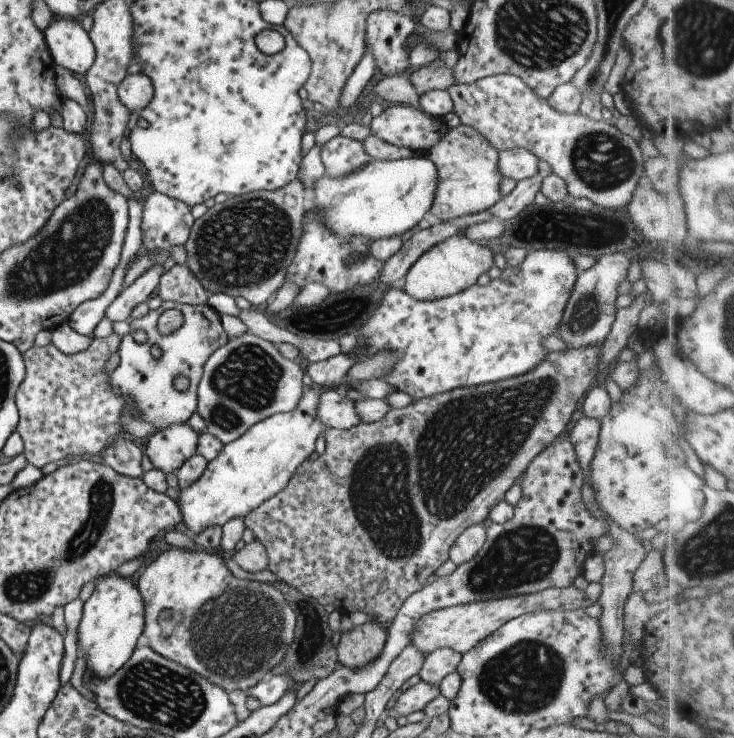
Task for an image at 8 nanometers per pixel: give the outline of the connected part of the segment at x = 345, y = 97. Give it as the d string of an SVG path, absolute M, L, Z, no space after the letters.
M365 51L362 60L360 60L354 72L352 72L352 76L348 78L348 82L342 88L340 106L352 106L358 100L358 96L366 90L366 86L370 84L370 80L374 78L376 70L378 68L376 68L376 62L374 62L372 52Z

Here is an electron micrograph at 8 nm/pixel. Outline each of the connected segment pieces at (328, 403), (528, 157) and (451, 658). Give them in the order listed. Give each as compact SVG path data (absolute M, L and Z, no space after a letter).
M325 392L318 402L318 420L325 428L349 429L362 424L354 400L340 399L338 393Z
M522 147L500 150L498 170L502 178L508 177L517 181L532 178L538 174L538 157Z
M450 647L434 650L424 659L419 675L421 680L439 686L447 674L456 671L461 661L462 654Z

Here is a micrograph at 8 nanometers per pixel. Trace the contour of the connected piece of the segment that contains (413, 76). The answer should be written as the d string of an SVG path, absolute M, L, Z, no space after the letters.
M442 59L409 71L408 78L412 80L412 84L418 92L418 98L430 90L447 90L450 84L455 83L453 68L448 68L442 63Z

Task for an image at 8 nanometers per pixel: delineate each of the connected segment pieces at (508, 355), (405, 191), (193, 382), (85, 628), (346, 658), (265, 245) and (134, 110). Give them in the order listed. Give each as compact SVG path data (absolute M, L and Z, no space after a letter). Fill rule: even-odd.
M536 250L529 252L520 266L504 268L500 276L491 280L488 286L476 283L464 292L438 300L420 302L408 296L401 285L395 285L386 292L374 316L360 330L340 338L341 353L354 356L356 362L360 363L384 350L394 352L396 364L382 380L416 401L460 387L516 378L534 370L548 356L544 338L559 330L562 312L578 275L574 258L566 250Z
M426 154L398 160L373 158L362 168L342 178L330 178L324 174L320 180L316 180L312 186L312 208L322 212L322 224L332 236L346 242L356 236L364 236L373 243L414 230L424 214L429 214L436 188L438 170Z
M164 301L158 309L150 310L150 316L141 317L129 321L131 332L122 336L120 344L118 344L118 354L120 362L113 372L108 374L108 382L110 388L114 390L114 394L128 394L132 396L132 400L137 402L136 408L142 414L142 421L145 421L156 428L156 432L172 426L172 424L188 424L188 420L197 408L197 392L198 384L203 378L204 367L208 357L216 352L221 346L229 341L227 332L224 330L221 322L221 315L210 307L208 304L182 304L180 302ZM166 310L178 310L182 312L182 325L175 332L168 335L160 334L158 330L158 318L162 316ZM143 330L147 335L145 342L137 342L133 336L134 332ZM152 348L161 350L160 358L156 359L152 356ZM178 375L189 378L189 387L185 391L177 390L174 387L174 378Z
M112 572L98 579L91 596L83 604L82 620L78 624L78 644L82 646L81 652L84 654L85 664L98 680L106 680L114 676L124 663L128 662L134 648L140 643L142 628L146 628L145 614L142 594L130 577L122 577Z
M374 620L355 626L341 636L337 645L337 660L352 670L364 668L380 656L386 638L386 627Z
M295 178L280 190L230 195L225 202L216 203L208 208L202 217L194 221L186 240L188 256L185 264L190 268L190 272L195 274L210 294L222 292L232 298L242 296L255 309L260 309L271 301L286 278L286 270L294 260L298 240L302 236L302 218L306 214L304 189L304 182Z
M146 74L126 75L118 86L118 98L130 110L133 117L148 106L153 96L154 86Z

